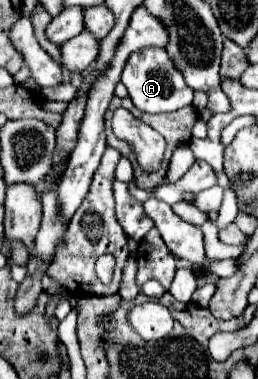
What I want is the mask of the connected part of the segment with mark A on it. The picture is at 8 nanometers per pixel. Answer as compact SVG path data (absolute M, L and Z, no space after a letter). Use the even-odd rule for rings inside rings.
M148 47L146 51L136 51L128 57L120 81L126 85L132 103L146 113L164 113L192 105L192 89L184 83L184 77L176 71L170 57L160 47Z

